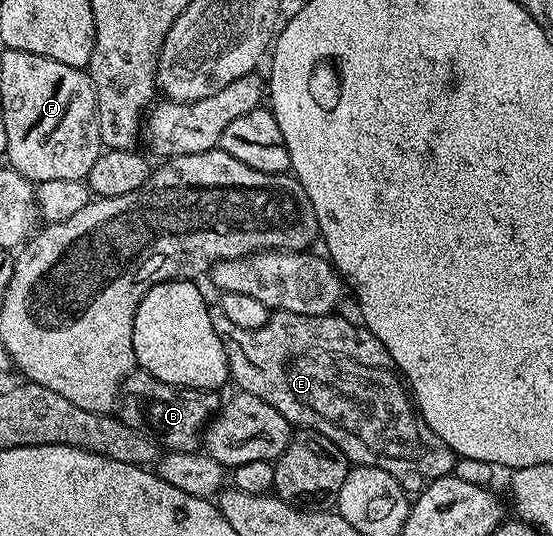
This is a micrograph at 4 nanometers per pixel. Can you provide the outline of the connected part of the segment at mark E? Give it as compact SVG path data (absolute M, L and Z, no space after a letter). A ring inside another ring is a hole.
M217 305L210 307L210 316L212 317L212 329L216 329L216 333L224 345L224 353L228 357L228 365L230 366L230 379L232 383L235 383L235 388L238 391L247 391L256 397L260 397L260 401L268 401L268 405L272 405L272 409L279 411L291 425L297 425L299 428L308 431L317 431L318 434L328 437L328 441L332 441L346 454L347 460L351 464L384 470L385 473L391 474L395 478L395 481L410 497L419 495L425 489L426 484L433 479L449 475L455 470L456 456L454 451L448 449L448 445L444 445L444 441L440 441L440 437L436 437L436 433L432 433L432 429L428 429L428 425L418 413L417 406L412 402L412 396L404 386L404 380L398 368L395 367L392 357L384 349L382 342L365 325L348 321L341 313L301 315L291 311L275 310L269 321L260 329L239 329L237 325L232 325L232 321L228 321L228 317L224 317L224 309L220 309Z

